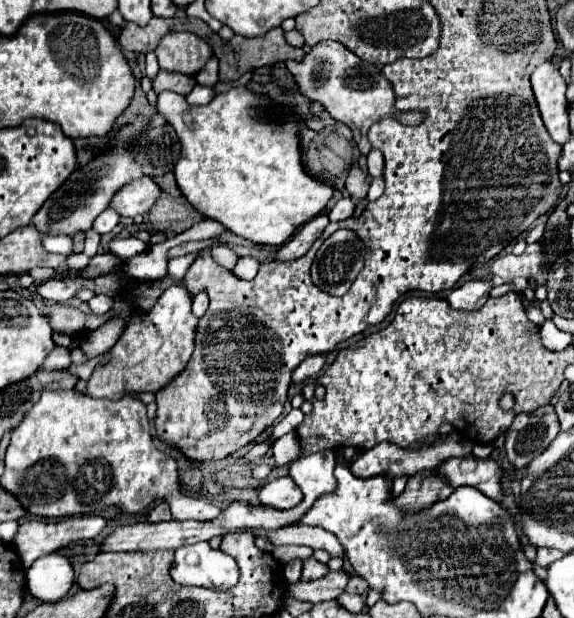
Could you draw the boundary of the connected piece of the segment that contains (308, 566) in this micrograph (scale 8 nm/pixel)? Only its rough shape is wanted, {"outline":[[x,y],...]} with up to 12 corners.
{"outline":[[315,558],[303,560],[303,582],[323,578],[329,566]]}

